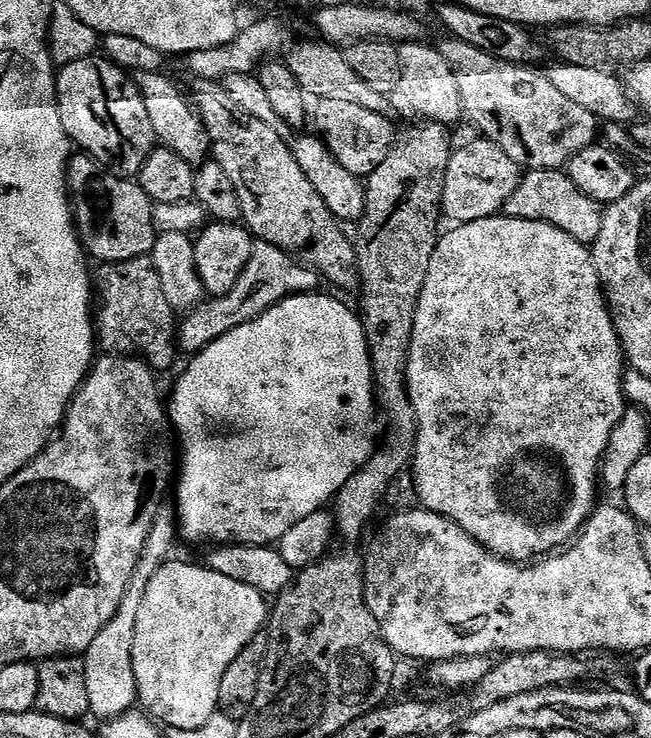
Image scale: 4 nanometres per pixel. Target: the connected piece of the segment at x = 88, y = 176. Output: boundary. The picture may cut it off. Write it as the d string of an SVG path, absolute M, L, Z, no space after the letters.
M87 154L73 155L68 166L69 193L73 196L73 217L77 227L80 243L91 259L100 260L102 264L121 264L139 256L149 255L152 247L156 245L157 231L154 226L152 213L154 202L144 193L140 183L132 178L112 178L108 184L108 200L104 196L97 198L96 202L108 208L100 208L94 214L87 214L84 208L85 194L88 186L96 182L96 174L100 171L99 163Z

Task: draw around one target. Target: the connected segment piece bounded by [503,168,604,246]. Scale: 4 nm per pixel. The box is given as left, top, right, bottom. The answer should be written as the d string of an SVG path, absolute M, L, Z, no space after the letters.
M538 168L521 175L518 190L514 190L514 194L510 194L504 204L503 215L553 224L558 230L570 234L570 238L574 238L579 244L591 246L598 238L598 230L602 230L604 208L594 198L582 194L582 190L574 186L567 171Z

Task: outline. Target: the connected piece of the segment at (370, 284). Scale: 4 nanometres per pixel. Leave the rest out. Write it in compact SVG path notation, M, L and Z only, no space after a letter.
M420 122L417 128L397 139L382 166L366 178L364 217L358 222L360 233L354 236L356 265L360 271L358 315L364 321L364 333L368 339L378 408L383 419L384 416L388 419L389 428L366 466L355 472L335 498L338 532L348 540L363 538L364 527L375 518L384 495L395 486L396 479L403 472L405 475L416 456L416 415L408 401L404 379L414 314L418 298L426 286L426 274L430 274L430 258L434 258L441 231L440 199L446 182L446 166L454 151L448 132L445 125Z

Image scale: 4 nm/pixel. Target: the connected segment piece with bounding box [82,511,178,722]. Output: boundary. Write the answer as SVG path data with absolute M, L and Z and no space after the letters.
M161 511L152 523L150 538L140 555L138 566L130 578L130 586L122 598L122 606L102 628L102 634L90 642L82 659L86 666L86 690L89 695L89 713L100 722L112 722L137 707L136 679L134 678L134 630L138 630L138 610L142 610L142 598L146 598L146 588L150 580L158 574L164 564L169 563L172 547L178 540L178 520L175 515Z

